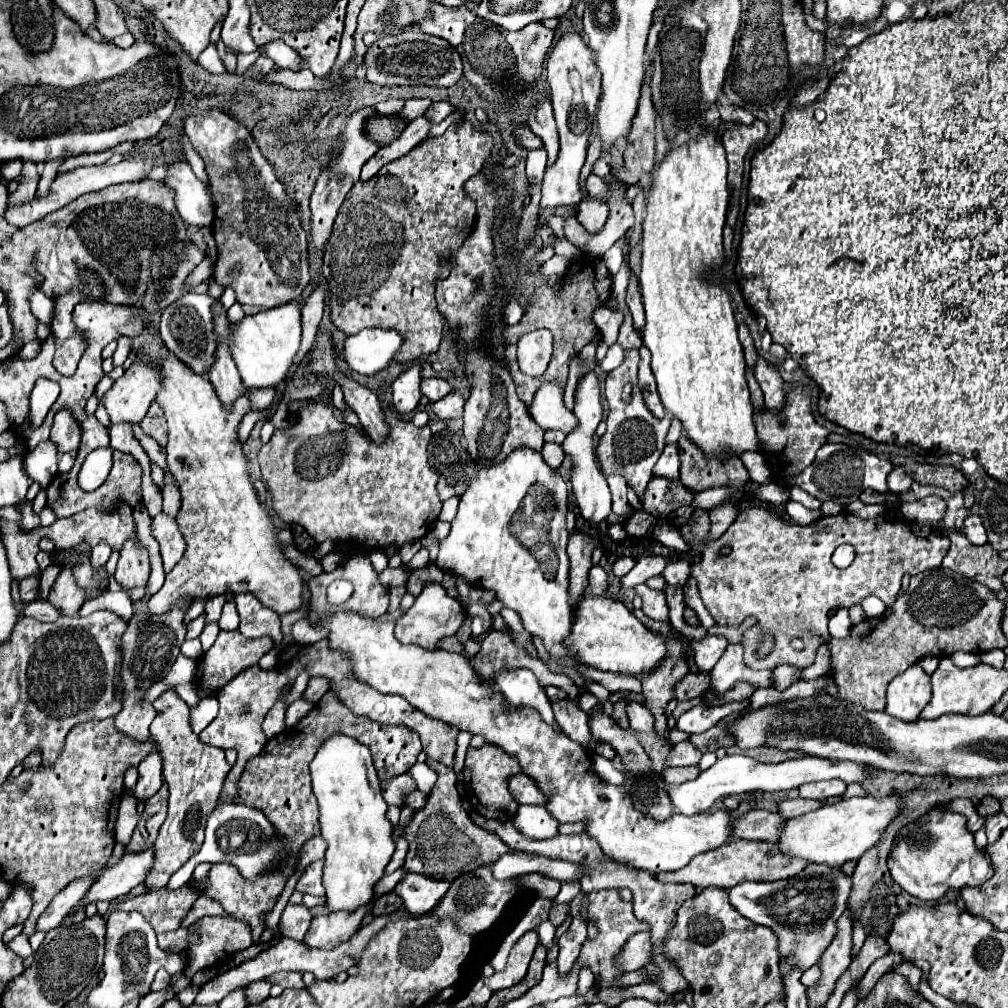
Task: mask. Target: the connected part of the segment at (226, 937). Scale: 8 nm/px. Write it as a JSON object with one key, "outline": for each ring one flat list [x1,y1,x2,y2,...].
{"outline":[[205,916,197,922,197,926,199,926,201,942,191,946,193,960,185,968,187,978,191,978,197,970,215,964,217,958,225,954,235,954,253,944,251,929,243,922,239,924,227,918]]}

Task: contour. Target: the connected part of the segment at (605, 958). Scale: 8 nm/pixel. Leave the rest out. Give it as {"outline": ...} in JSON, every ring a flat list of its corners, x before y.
{"outline":[[601,890,601,892,591,892,589,894,589,918,593,918,599,926,599,936,591,942,585,942,583,944,583,950,581,950,581,964,583,966,589,966,595,974,595,986,599,988,609,988,611,986,611,980,621,976,619,970,615,970,611,966,611,960,613,956,617,954,617,950,625,944,625,940,633,934,633,932,641,932,641,930,647,930,647,924,639,922,635,916,633,916,633,910,627,902,621,902,619,894,615,890]]}

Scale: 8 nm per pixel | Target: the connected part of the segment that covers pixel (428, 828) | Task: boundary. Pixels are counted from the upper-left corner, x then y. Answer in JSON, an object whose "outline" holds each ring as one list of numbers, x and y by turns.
{"outline":[[427,758,427,766,431,766,437,772,437,782,427,794,427,802,423,810,415,810,411,822,401,828,395,826,395,834,403,836,409,842,409,852,403,862,403,870,417,872,429,878,457,878,463,872,475,870,483,862,495,862,501,854,505,854,509,848,495,838,495,834,475,826,469,818,469,814,461,806,461,798,457,792,457,774,453,768,443,766,441,762,435,762]]}

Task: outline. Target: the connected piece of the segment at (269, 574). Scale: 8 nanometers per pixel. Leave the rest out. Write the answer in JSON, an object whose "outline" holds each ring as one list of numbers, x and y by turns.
{"outline":[[143,328,131,348,137,352,141,346,147,346,151,358,163,362,165,380,157,402,163,406,169,424,169,440,165,446,167,464,169,472,179,482,181,508,177,526,187,544,183,558,167,574,161,590,149,598,149,612,167,612,179,596,205,600,225,592,251,592,263,606,277,614,307,606,305,618,309,620,311,608,303,602,305,578,281,550,273,516,259,500,249,480,249,462,237,438,241,418,251,410,249,396,241,396,227,410,219,402,211,382,167,354,157,334]]}

